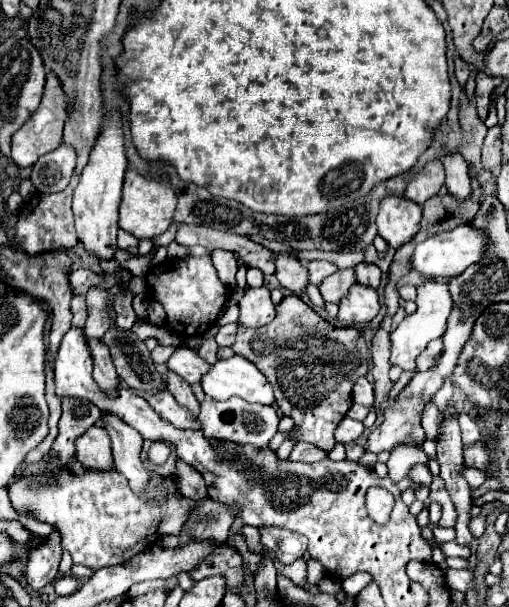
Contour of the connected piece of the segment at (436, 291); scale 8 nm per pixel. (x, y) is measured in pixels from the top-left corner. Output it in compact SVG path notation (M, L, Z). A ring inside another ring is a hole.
M426 279L424 283L420 283L416 287L418 295L416 295L416 311L412 315L406 315L402 319L402 323L392 331L392 357L390 363L402 367L404 371L414 371L416 367L416 357L426 349L426 345L432 339L438 339L444 335L446 331L446 319L452 313L452 295L448 291L448 283L446 281L432 281Z

